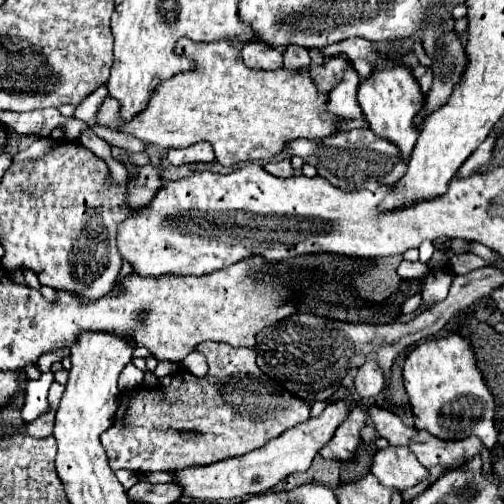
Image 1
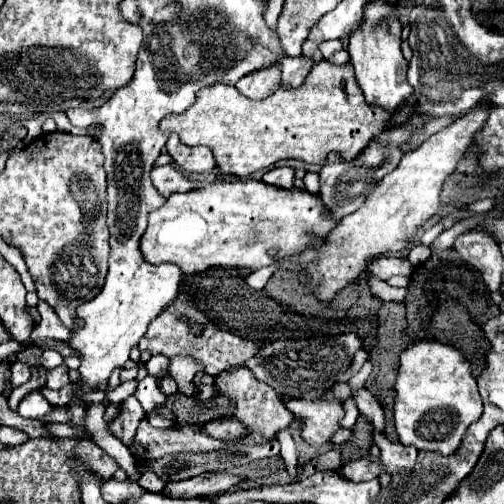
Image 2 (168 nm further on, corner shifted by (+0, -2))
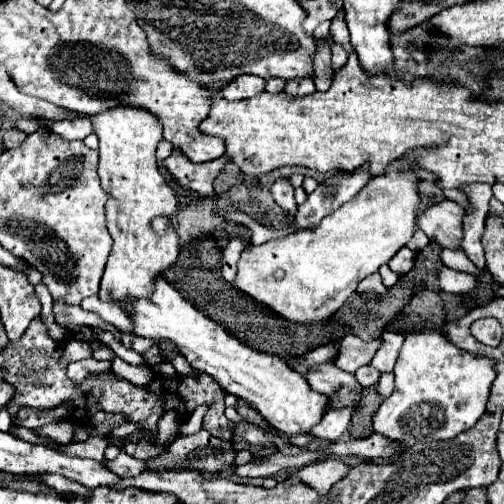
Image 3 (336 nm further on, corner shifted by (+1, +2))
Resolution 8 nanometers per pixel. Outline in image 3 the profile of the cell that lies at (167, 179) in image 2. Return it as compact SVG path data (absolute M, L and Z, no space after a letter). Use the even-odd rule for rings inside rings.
M173 154L165 160L165 166L177 178L177 182L181 186L197 192L203 198L213 198L215 200L217 194L213 190L213 182L225 170L227 162L231 162L231 160L225 154L217 160L203 162L203 164L195 164L183 154Z

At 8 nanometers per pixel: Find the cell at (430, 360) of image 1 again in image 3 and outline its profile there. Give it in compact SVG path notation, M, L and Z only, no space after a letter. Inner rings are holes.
M439 330L407 334L395 364L395 390L373 416L375 432L413 446L423 440L449 440L471 428L489 400L495 362L459 350Z

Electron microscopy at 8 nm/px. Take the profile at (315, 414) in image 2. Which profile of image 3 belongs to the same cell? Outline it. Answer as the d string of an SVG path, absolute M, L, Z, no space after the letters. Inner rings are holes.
M155 276L155 288L147 298L125 300L123 312L129 316L133 336L151 340L169 340L175 344L179 354L187 362L213 376L227 394L233 394L247 402L263 420L285 436L307 434L317 422L321 422L329 398L325 394L313 392L301 374L291 370L279 356L257 352L241 344L235 336L223 330L209 316L199 312L191 302L187 302L169 282Z

